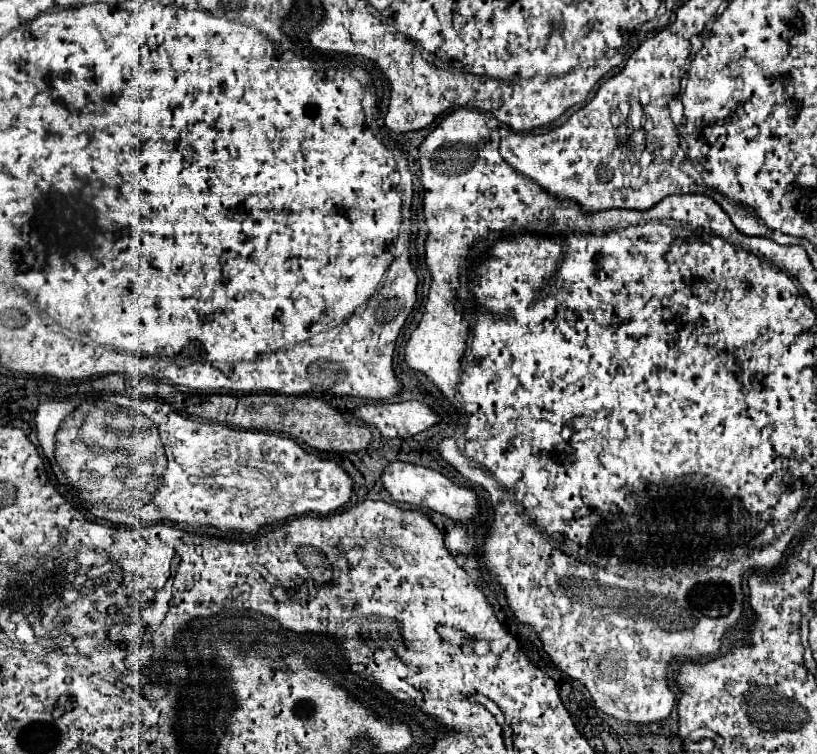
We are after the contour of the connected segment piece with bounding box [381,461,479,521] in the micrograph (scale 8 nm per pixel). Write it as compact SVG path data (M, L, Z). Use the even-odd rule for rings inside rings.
M401 461L389 463L381 473L381 483L391 493L393 501L417 505L421 509L431 509L431 511L443 513L455 521L467 521L467 519L475 517L479 511L477 509L477 497L471 489L455 485L451 479L443 477L439 471L433 471L429 467L401 463Z

